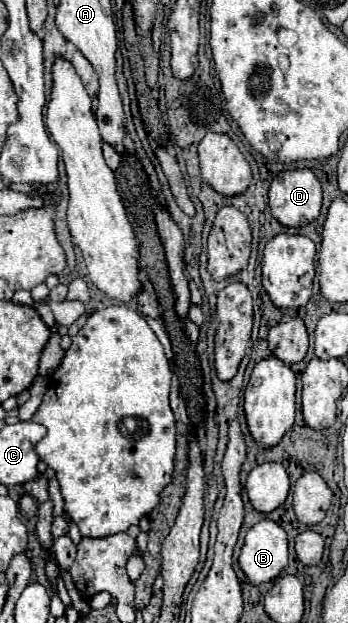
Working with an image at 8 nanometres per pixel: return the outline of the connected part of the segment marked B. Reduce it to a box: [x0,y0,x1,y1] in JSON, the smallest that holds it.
[239,519,287,585]

